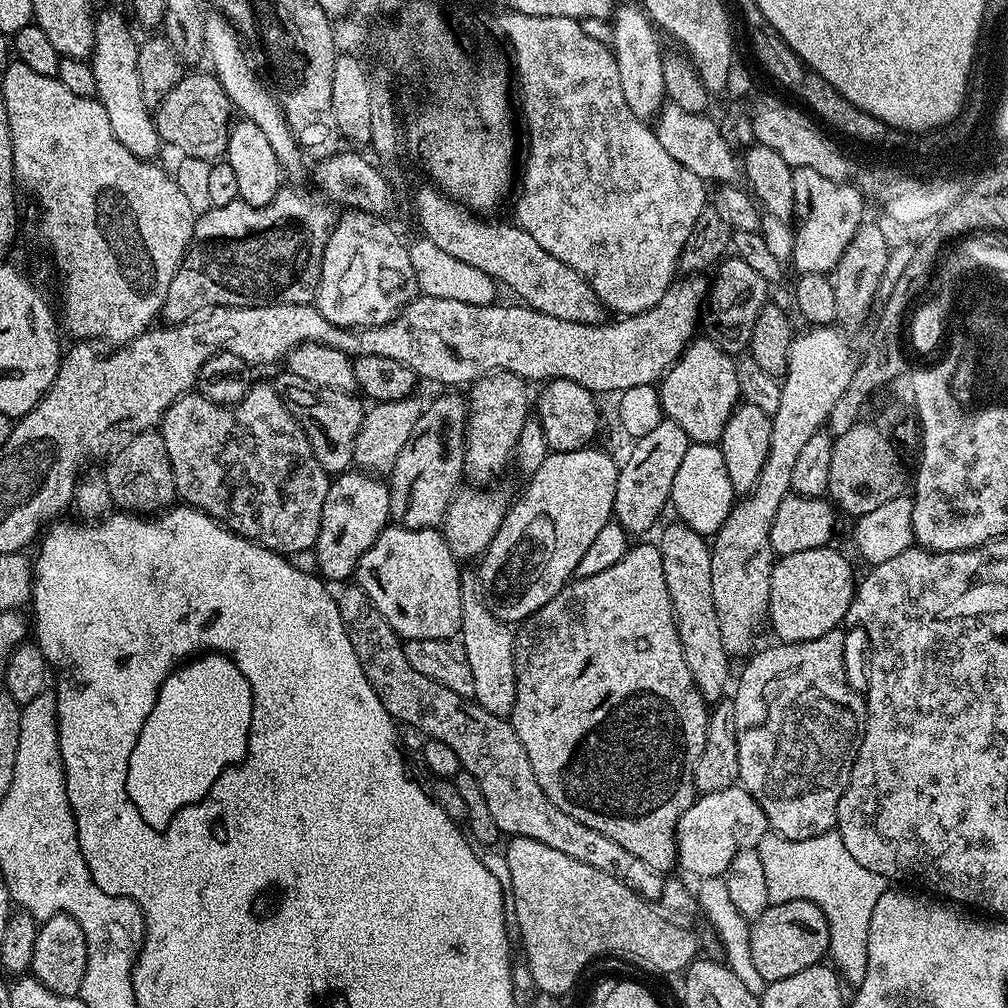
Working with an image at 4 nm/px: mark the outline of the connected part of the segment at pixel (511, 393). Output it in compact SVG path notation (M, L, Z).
M489 372L467 389L464 474L473 485L491 485L488 483L503 474L508 459L517 451L524 424L530 419L528 388L521 376L509 372Z

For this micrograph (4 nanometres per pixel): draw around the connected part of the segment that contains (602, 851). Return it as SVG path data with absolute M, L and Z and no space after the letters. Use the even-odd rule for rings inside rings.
M351 587L342 589L336 596L338 614L342 614L346 638L350 638L350 646L354 646L354 654L358 654L358 662L362 662L370 686L393 720L418 726L425 738L446 742L446 746L458 754L461 769L474 774L478 786L482 786L486 806L490 806L490 814L494 814L494 822L505 837L534 838L534 842L542 842L542 846L554 846L554 850L562 850L562 854L578 858L578 862L586 866L594 866L594 870L602 870L602 874L627 877L627 872L634 867L632 855L618 846L618 842L606 838L606 834L582 826L578 818L570 818L570 814L558 810L558 806L546 798L511 723L505 717L490 714L490 710L477 704L475 699L465 699L426 678L426 674L418 674L418 670L406 662L401 637L396 635L390 622L378 614L374 602L366 598L360 587Z

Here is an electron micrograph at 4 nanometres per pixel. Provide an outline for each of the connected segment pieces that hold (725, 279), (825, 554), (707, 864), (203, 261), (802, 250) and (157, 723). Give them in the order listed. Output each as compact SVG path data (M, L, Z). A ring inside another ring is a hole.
M743 255L731 256L719 261L715 269L716 277L711 277L702 328L703 331L704 328L708 331L705 332L707 339L712 340L723 352L737 354L736 352L743 353L747 349L750 334L754 330L754 322L758 322L758 314L762 306L769 303L770 296L768 284L764 281L763 274L759 272L761 269Z
M832 547L798 550L798 554L779 557L773 563L767 619L772 620L777 641L797 644L822 638L845 623L858 580L852 577L851 562Z
M733 786L717 792L706 792L697 795L692 805L682 814L682 818L676 827L676 859L679 867L685 868L693 878L702 876L723 876L728 871L734 854L738 854L744 848L756 848L769 831L768 819L758 806L758 802L748 793L743 786Z
M281 187L274 202L266 206L255 208L239 199L197 215L188 251L174 274L174 282L170 282L170 290L166 290L162 316L167 323L181 324L186 318L198 314L198 310L219 304L227 304L230 308L253 308L279 303L312 304L315 301L334 215L318 197L303 196L298 189L288 187Z
M809 168L795 169L793 180L795 236L790 261L791 267L796 267L797 273L800 274L805 272L831 273L832 269L838 266L846 246L850 246L850 238L854 238L854 234L860 229L861 224L865 223L864 208L866 208L866 201L854 183L822 178L822 174L818 174L818 170L810 170Z
M200 654L173 667L158 690L156 705L150 710L148 724L142 726L134 754L130 754L126 790L128 799L136 802L140 819L150 821L155 829L162 828L171 825L173 816L183 813L188 804L203 801L221 774L249 755L251 734L252 684L246 682L236 661L224 654Z

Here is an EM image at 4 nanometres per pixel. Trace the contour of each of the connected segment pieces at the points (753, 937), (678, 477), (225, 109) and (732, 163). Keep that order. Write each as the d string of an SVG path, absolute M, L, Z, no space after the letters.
M809 900L770 903L750 924L750 954L765 982L790 978L790 974L798 974L798 970L821 963L829 955L829 946L830 926L826 914Z
M689 443L686 458L678 466L678 474L674 474L671 499L683 523L705 538L715 537L734 503L730 474L726 474L726 462L716 444Z
M192 72L179 80L177 86L156 109L154 119L161 141L178 148L181 155L207 160L221 159L228 149L232 107L215 73Z
M665 103L657 113L654 122L656 137L670 158L675 158L682 166L697 174L706 182L718 180L720 184L731 183L734 172L738 170L738 160L725 139L722 138L719 125L705 113L686 111L685 108Z

